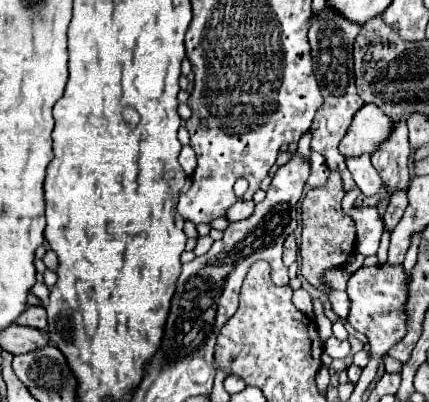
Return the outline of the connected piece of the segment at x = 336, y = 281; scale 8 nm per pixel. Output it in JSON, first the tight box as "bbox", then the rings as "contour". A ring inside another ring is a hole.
{"bbox":[326,270,350,290],"contour":[[[328,270],[328,272],[326,272],[326,282],[328,282],[334,290],[346,290],[348,278],[350,278],[350,272],[344,272],[344,270]]]}

